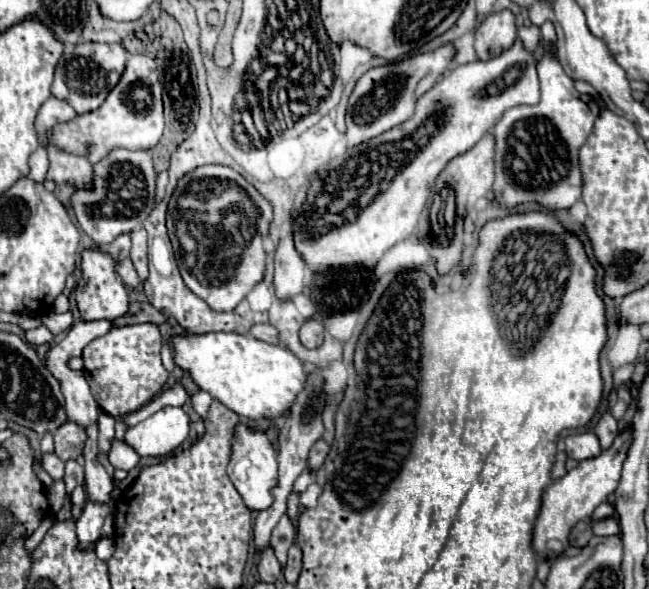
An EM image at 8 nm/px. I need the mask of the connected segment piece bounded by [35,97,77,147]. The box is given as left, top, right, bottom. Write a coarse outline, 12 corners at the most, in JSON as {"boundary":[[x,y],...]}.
{"boundary":[[57,97],[39,109],[35,129],[46,146],[45,131],[75,119],[75,109]]}

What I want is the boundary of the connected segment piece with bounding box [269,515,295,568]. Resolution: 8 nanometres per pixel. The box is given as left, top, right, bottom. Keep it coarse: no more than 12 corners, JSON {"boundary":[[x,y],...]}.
{"boundary":[[285,515],[269,545],[283,568],[295,541],[293,521]]}

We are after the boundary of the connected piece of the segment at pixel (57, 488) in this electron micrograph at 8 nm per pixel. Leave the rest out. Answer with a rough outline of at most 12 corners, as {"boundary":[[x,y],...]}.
{"boundary":[[57,481],[47,489],[47,499],[53,513],[63,507],[65,483]]}

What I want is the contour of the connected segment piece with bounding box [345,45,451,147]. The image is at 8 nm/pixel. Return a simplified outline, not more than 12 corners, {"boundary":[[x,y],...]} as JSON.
{"boundary":[[451,45],[369,69],[347,105],[347,145],[407,121]]}

